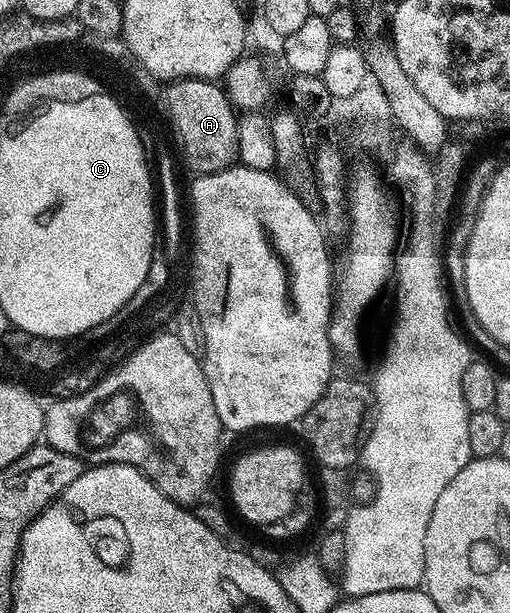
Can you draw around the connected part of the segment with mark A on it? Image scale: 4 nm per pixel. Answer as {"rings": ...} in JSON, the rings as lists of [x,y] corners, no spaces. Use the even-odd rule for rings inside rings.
{"rings":[[[183,78],[167,83],[164,93],[168,110],[178,120],[176,144],[182,147],[191,173],[219,172],[231,167],[238,155],[238,116],[225,87],[213,80]]]}

